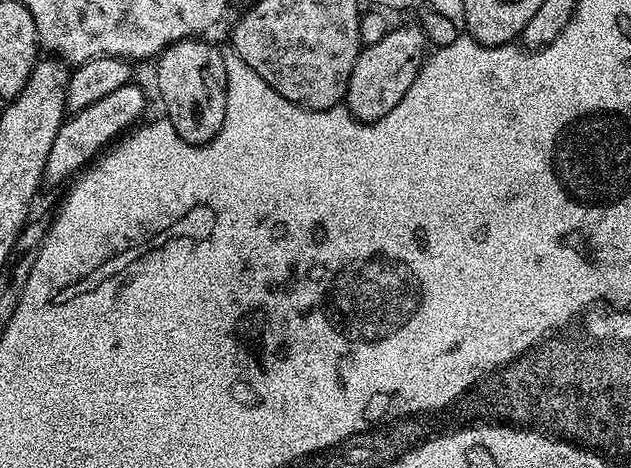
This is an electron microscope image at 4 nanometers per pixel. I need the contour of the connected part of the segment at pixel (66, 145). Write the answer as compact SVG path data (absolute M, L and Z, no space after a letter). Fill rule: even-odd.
M130 81L122 88L117 88L115 92L106 92L102 100L94 100L90 108L82 108L71 116L65 117L64 122L58 128L58 136L54 136L50 157L46 160L44 182L47 185L56 186L64 181L67 183L73 175L83 171L109 143L117 139L124 132L122 131L124 128L128 130L136 124L134 122L143 114L144 105L148 102L143 88L136 85L135 81Z

